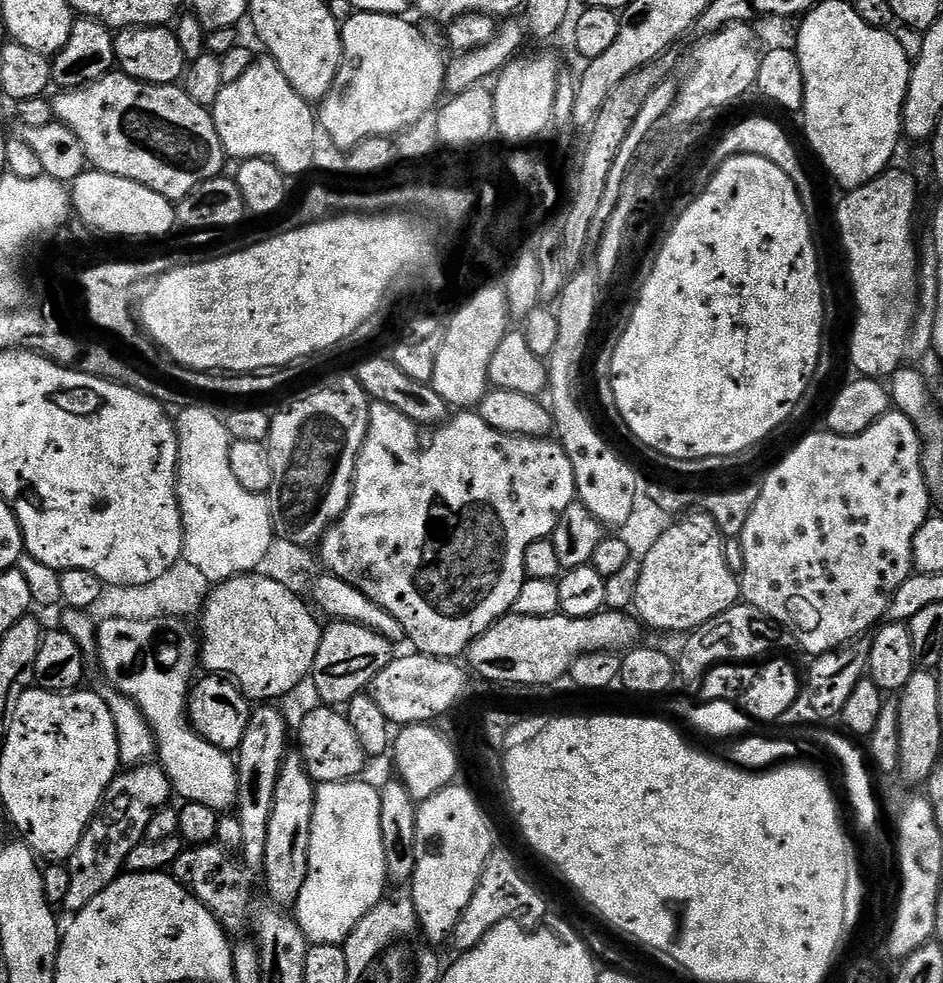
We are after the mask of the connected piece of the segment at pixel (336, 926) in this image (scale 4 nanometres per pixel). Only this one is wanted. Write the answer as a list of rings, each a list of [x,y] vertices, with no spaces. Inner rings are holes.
[[[357,778],[316,784],[315,790],[308,869],[294,905],[294,919],[309,945],[343,945],[364,915],[385,899],[384,887],[390,884],[386,850],[382,850],[380,789]]]

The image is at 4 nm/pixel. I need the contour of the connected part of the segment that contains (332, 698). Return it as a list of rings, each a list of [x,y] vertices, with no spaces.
[[[332,622],[329,625],[320,633],[310,684],[316,687],[325,705],[344,706],[355,696],[361,695],[371,685],[372,679],[393,660],[394,644],[387,637],[370,632],[361,624]]]

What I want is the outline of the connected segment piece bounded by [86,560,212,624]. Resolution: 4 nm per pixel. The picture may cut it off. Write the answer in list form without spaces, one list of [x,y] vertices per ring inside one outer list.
[[[181,560],[170,566],[170,570],[142,587],[101,587],[96,601],[86,611],[97,624],[106,621],[154,621],[163,619],[189,618],[197,615],[204,607],[205,598],[212,584],[194,566]]]

